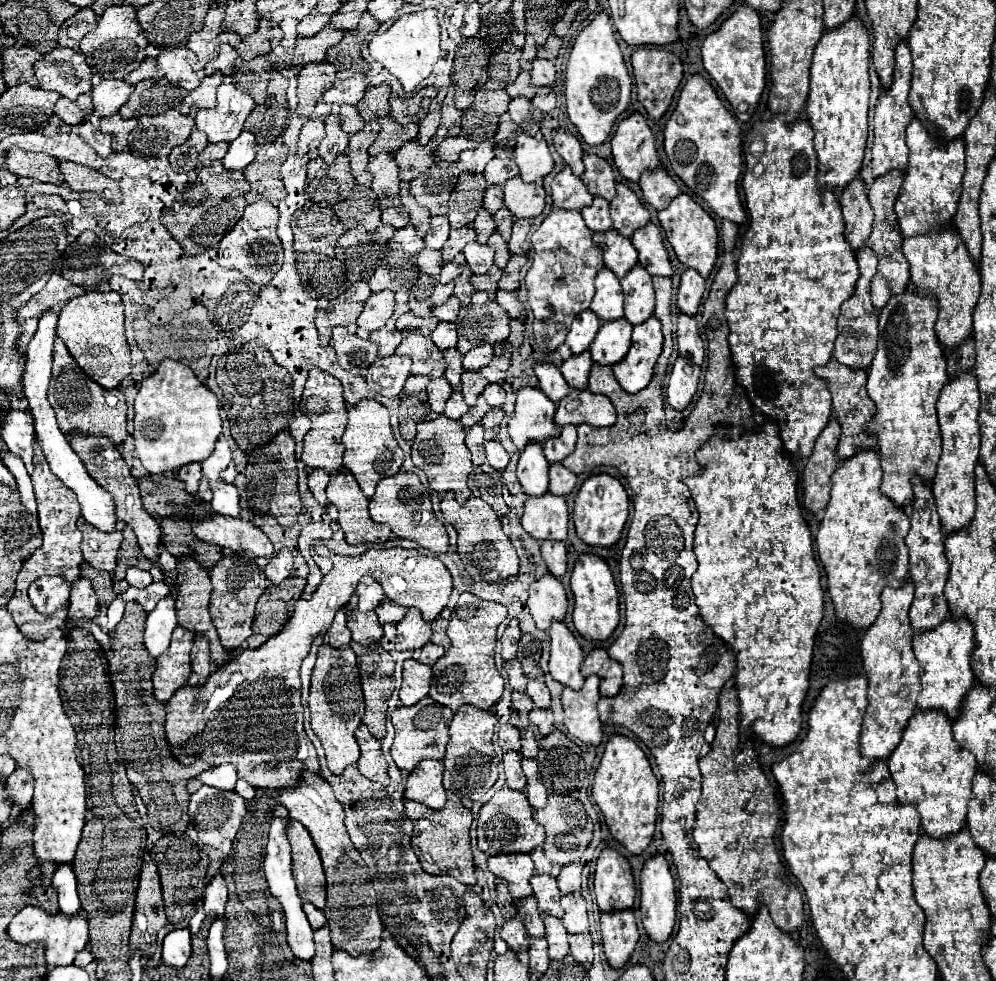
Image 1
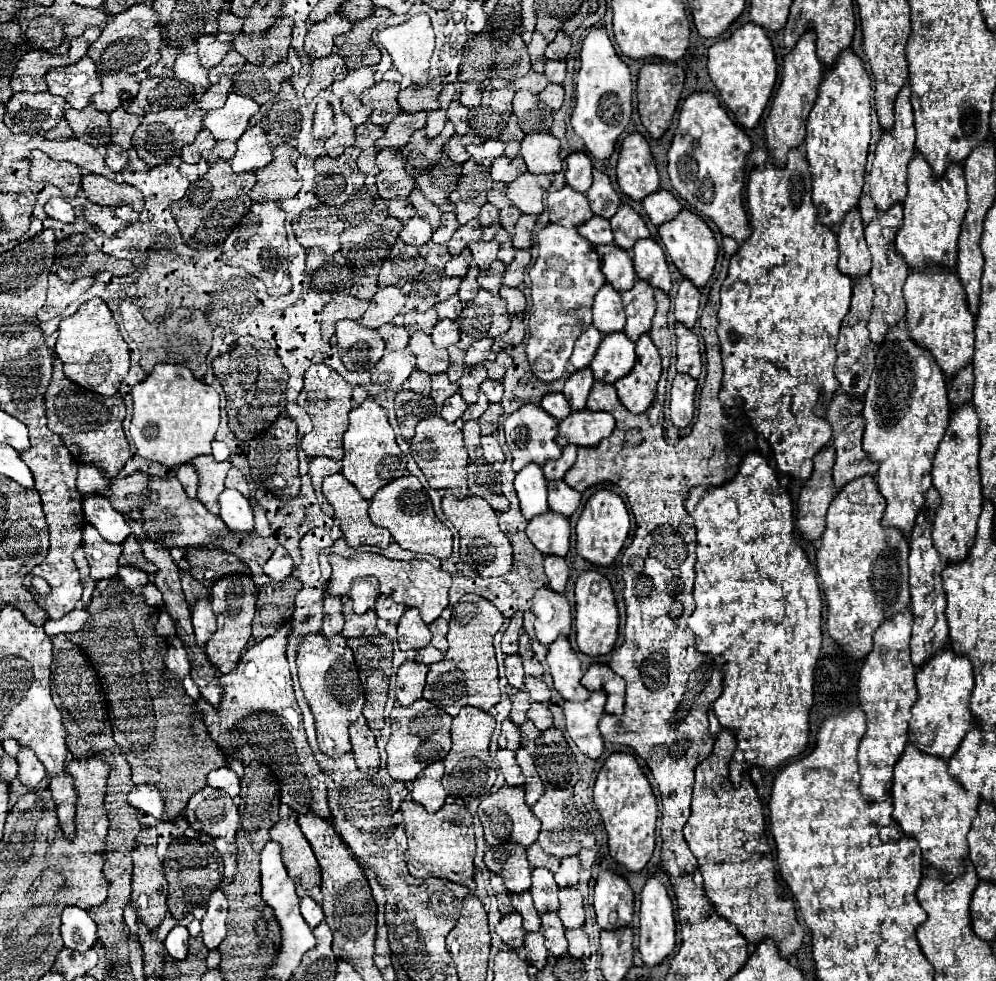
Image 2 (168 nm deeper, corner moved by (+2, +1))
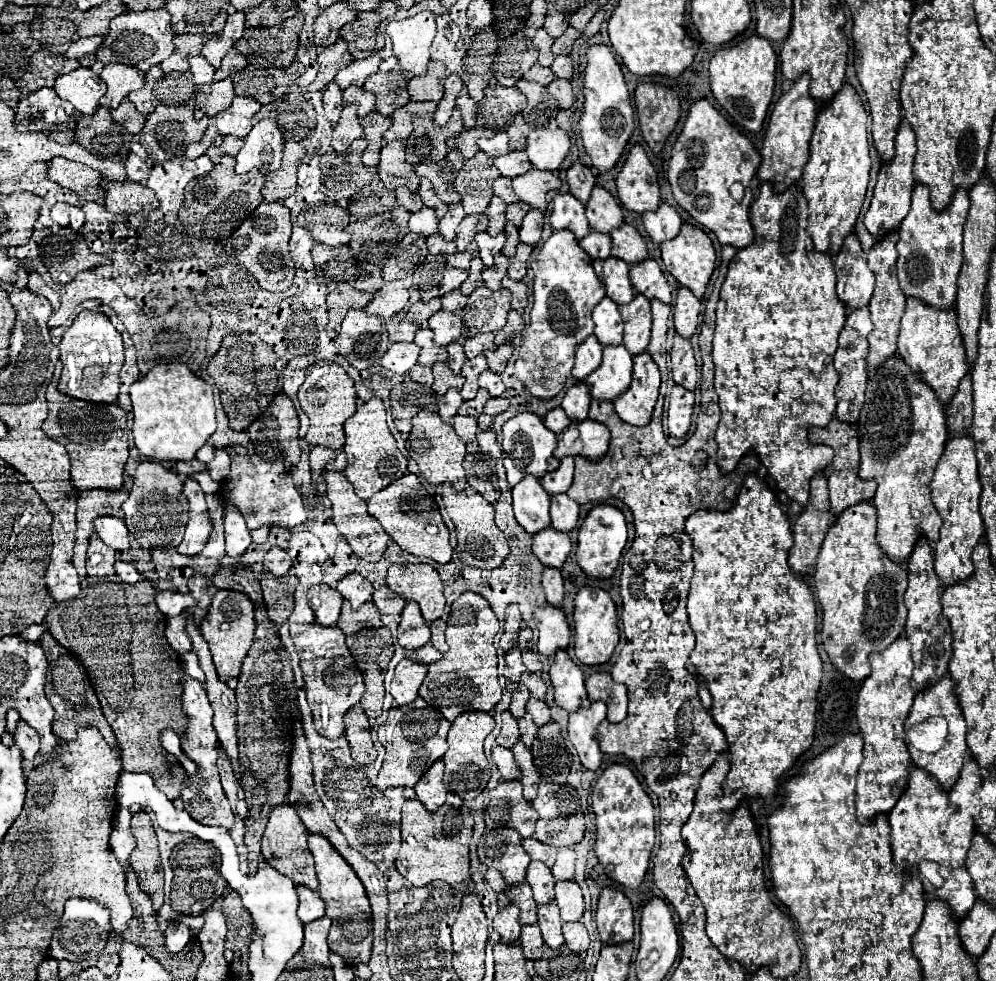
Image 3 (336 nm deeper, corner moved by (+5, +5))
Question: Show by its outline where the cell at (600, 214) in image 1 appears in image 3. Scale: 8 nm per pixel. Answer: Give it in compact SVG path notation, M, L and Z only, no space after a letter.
M591 231L585 239L579 241L579 245L591 259L607 259L609 251L611 251L611 237Z

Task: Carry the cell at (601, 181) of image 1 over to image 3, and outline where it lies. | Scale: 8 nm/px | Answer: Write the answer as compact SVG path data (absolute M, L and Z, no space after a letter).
M595 187L587 205L587 219L593 231L611 233L623 225L621 205L613 199L613 195L601 187Z

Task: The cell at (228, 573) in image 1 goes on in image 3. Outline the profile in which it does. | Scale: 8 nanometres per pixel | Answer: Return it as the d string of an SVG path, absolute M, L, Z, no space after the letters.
M217 591L211 601L211 611L201 623L201 635L209 643L213 663L217 667L217 675L223 683L239 677L241 663L253 643L255 635L255 615L253 615L253 603L237 591Z

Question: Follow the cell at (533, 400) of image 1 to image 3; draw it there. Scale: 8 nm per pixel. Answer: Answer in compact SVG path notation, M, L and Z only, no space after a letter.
M519 413L513 419L509 419L503 425L503 465L507 469L507 483L509 487L515 487L523 475L533 475L535 479L541 479L545 473L555 471L560 464L560 460L553 457L553 451L557 447L557 437L551 433L543 421L533 415L533 413Z

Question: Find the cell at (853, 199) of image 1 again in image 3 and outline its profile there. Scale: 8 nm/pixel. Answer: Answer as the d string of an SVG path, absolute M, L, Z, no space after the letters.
M851 233L841 251L835 255L835 275L837 275L837 297L843 301L847 311L867 307L871 301L875 279L867 267L867 259L861 251L861 243Z

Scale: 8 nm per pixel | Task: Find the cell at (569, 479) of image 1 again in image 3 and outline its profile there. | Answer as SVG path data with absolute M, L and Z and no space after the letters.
M563 495L551 497L551 527L563 533L569 533L577 527L579 521L579 505Z

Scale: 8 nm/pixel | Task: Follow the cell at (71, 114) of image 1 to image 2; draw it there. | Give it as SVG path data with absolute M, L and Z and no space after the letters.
M86 105L82 111L78 109L66 109L64 119L70 123L74 137L98 147L110 143L110 125L108 115L94 109L94 105Z

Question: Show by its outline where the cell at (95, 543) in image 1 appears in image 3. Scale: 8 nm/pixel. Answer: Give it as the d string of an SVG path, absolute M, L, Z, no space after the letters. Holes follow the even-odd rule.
M95 533L91 535L89 541L89 551L87 551L87 575L103 577L103 575L113 575L113 563L115 563L115 549L107 547ZM97 563L97 565L91 565Z

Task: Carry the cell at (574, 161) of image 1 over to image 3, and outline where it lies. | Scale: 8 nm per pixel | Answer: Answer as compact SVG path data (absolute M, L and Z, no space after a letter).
M579 161L573 163L573 167L567 171L567 183L569 183L571 195L587 205L591 191L595 187L595 177L593 177L591 169Z

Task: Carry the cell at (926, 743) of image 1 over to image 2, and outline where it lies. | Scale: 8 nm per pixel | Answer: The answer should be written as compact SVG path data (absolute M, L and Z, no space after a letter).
M908 743L894 765L892 799L894 819L906 835L918 839L924 861L946 871L944 879L954 879L962 871L962 859L968 855L966 835L980 801L950 775L948 761L950 759L922 753L914 743Z

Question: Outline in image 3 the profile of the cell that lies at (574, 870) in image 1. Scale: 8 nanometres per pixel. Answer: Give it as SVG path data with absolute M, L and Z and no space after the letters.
M559 847L557 861L551 871L555 879L571 879L575 875L575 851L571 847Z

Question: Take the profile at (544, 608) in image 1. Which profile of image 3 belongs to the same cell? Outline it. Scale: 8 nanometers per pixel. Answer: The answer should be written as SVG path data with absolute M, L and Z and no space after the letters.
M537 607L533 621L539 629L539 653L541 655L555 655L557 649L567 649L571 641L571 629L565 621L565 615L557 607Z

